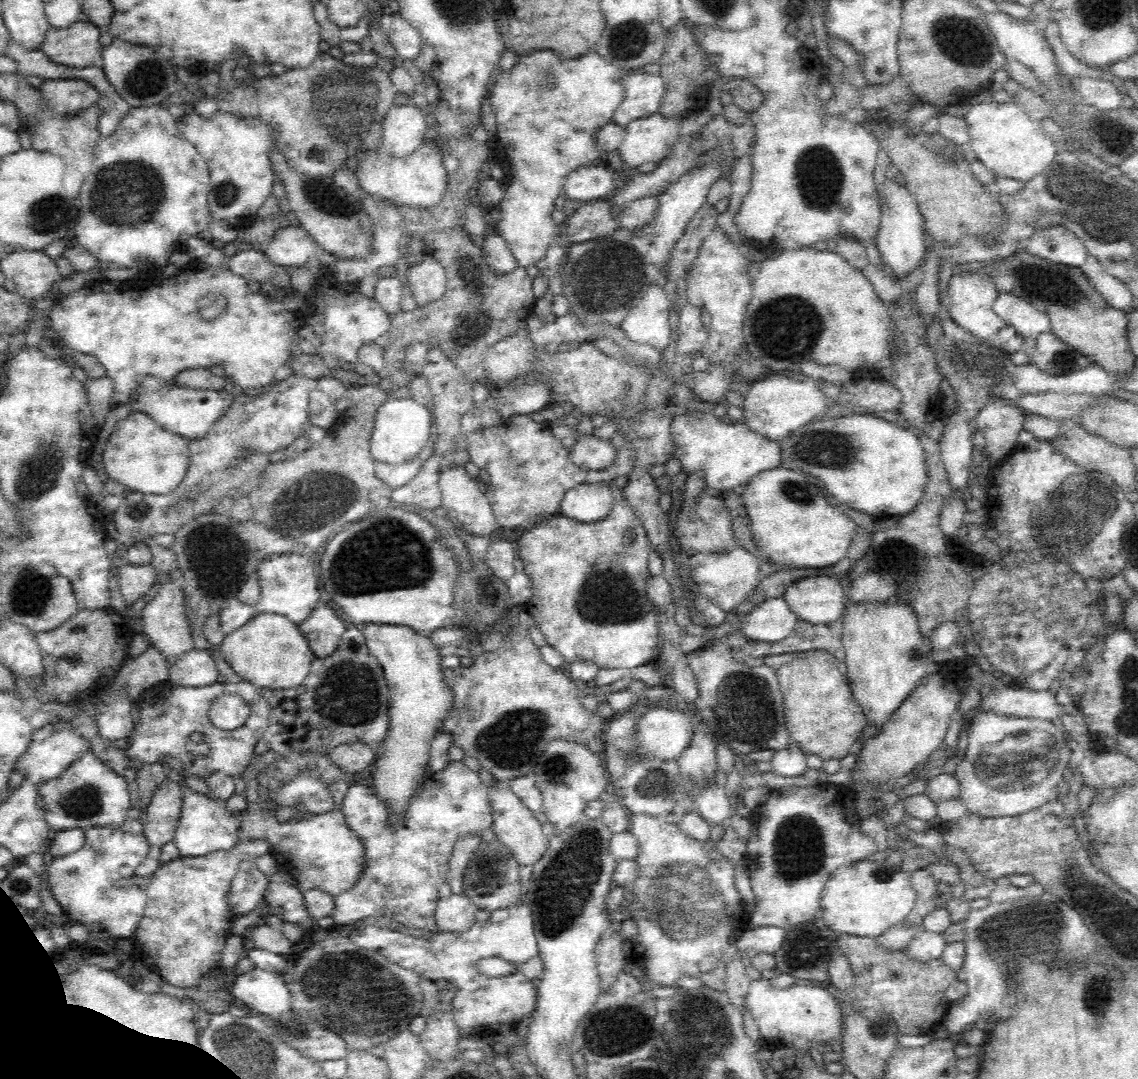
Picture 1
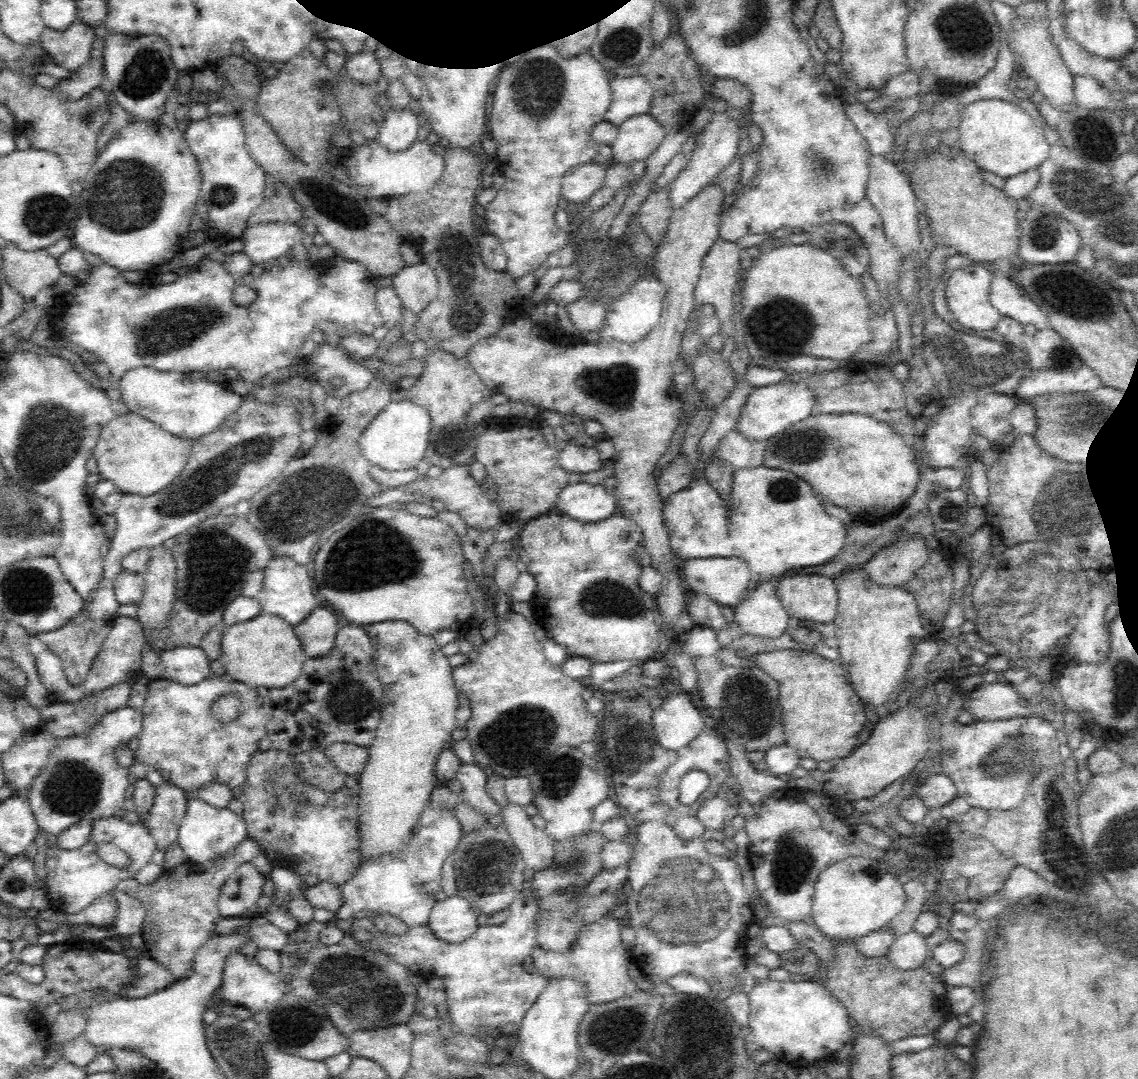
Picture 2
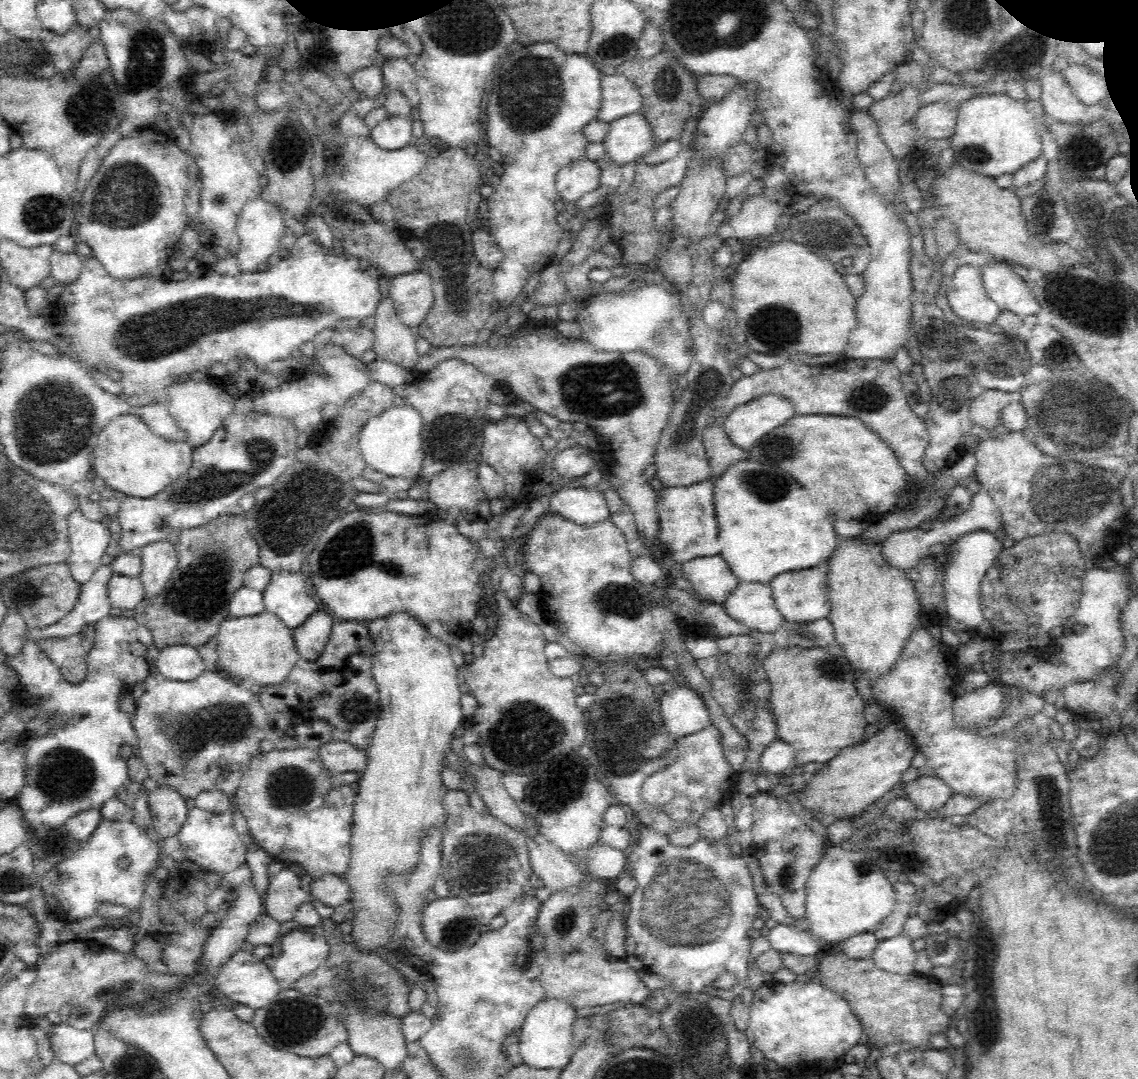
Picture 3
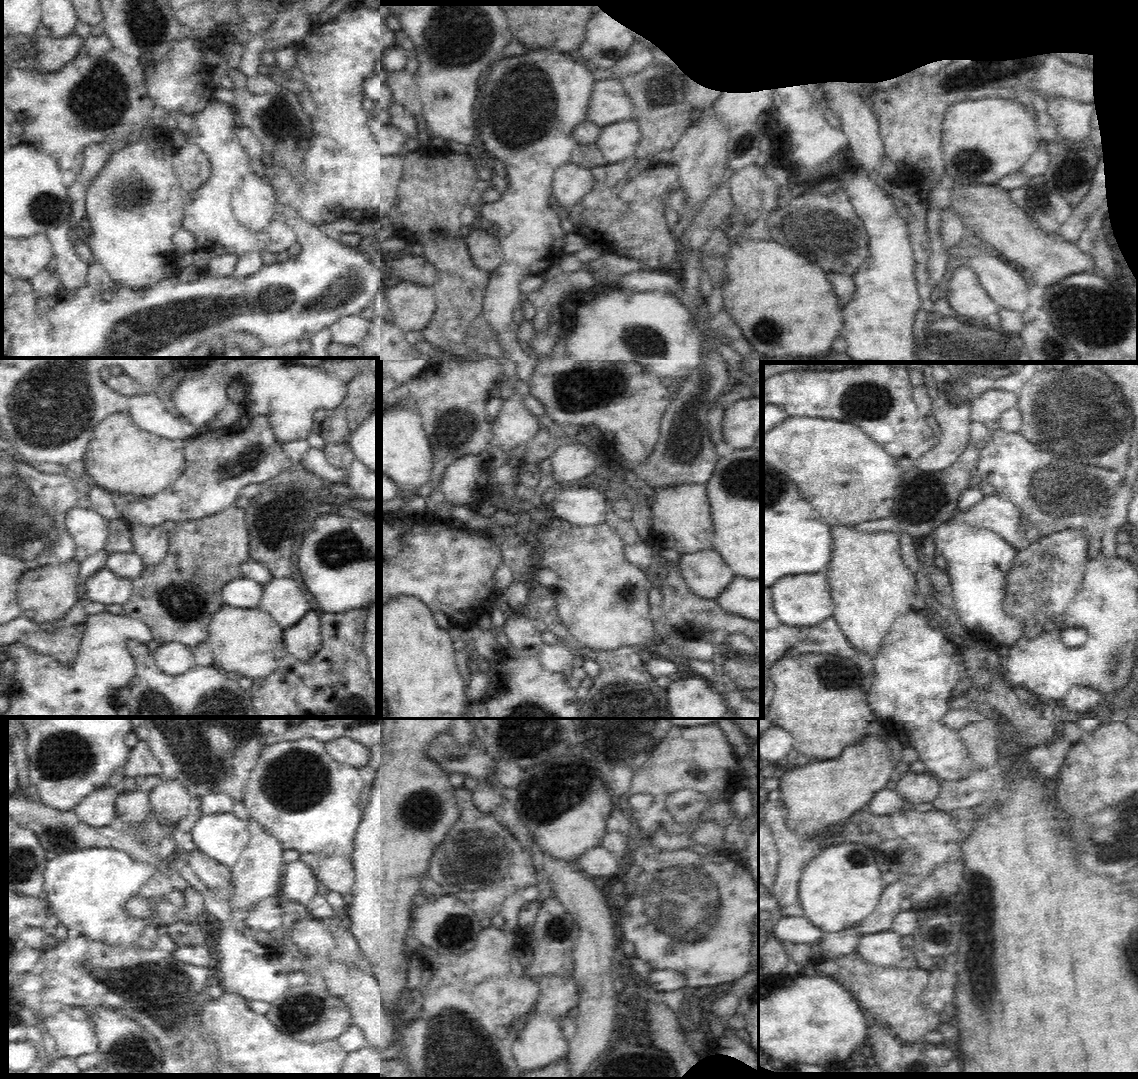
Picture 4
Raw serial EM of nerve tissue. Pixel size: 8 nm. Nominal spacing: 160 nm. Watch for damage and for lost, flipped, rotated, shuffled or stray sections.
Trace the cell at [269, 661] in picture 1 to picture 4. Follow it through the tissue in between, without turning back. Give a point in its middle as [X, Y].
[250, 641]

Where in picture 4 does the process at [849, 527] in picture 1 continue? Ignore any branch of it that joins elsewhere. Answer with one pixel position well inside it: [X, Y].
[789, 541]

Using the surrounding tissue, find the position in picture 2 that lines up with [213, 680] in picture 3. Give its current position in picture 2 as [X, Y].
[213, 680]

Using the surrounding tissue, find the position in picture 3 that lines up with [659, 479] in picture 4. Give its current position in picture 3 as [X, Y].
[656, 482]

